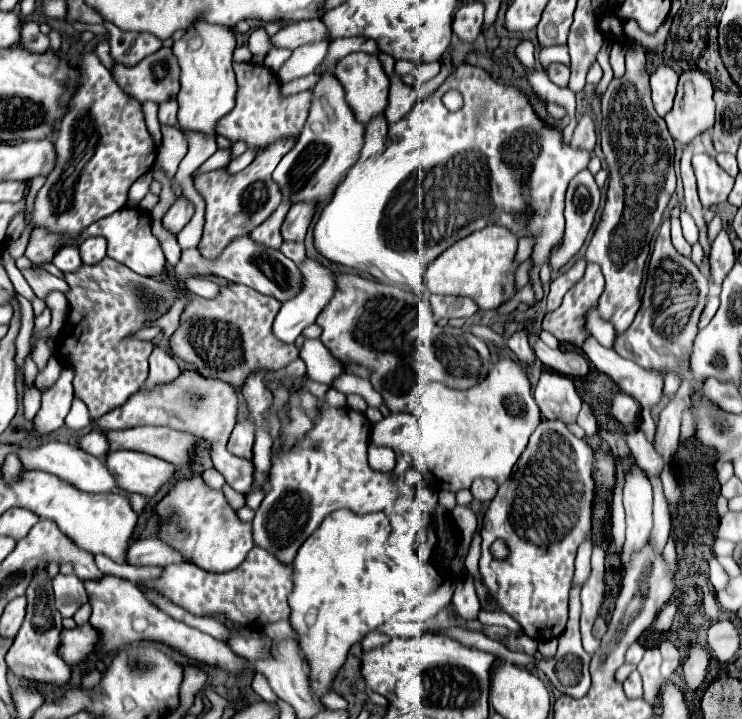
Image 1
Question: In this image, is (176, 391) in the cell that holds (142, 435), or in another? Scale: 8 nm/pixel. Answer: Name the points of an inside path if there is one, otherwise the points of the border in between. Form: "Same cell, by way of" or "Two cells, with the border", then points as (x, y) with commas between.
Two cells, with the border (102, 431), (159, 425), (186, 432), (196, 436), (199, 440)

